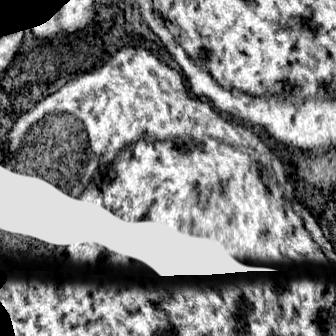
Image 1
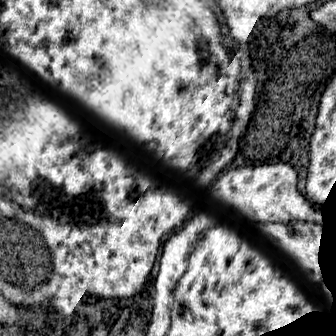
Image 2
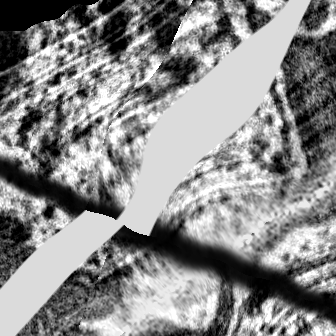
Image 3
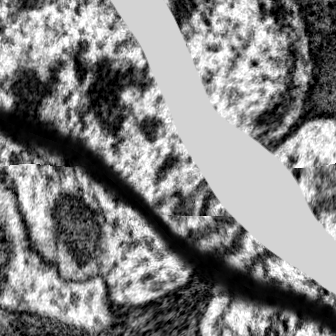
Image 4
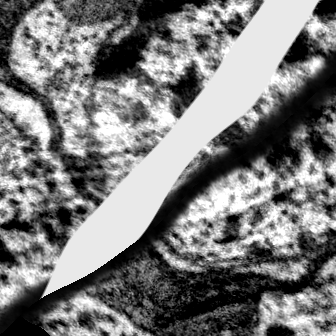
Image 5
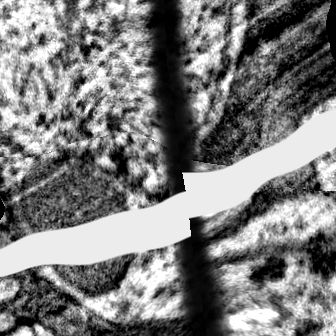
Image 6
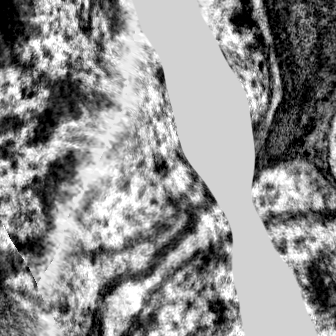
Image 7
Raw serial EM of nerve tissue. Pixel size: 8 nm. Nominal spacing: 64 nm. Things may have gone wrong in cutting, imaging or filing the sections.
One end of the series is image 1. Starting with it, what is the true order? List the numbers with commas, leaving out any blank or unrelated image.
1, 6, 3, 7, 5, 2, 4

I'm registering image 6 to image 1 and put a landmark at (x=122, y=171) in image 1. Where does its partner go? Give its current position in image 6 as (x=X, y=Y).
(x=150, y=177)

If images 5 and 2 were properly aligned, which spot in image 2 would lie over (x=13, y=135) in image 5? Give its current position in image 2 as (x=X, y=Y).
(x=204, y=261)

